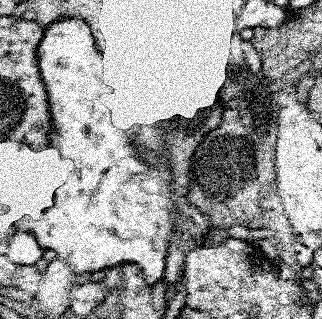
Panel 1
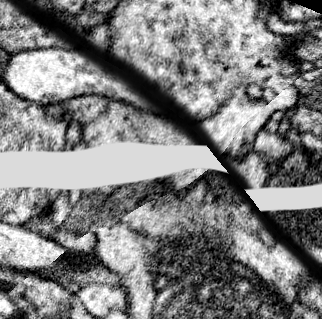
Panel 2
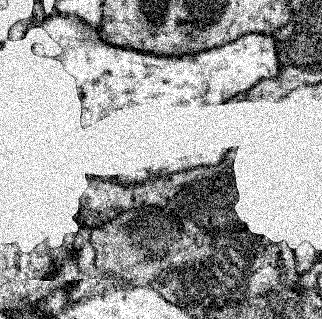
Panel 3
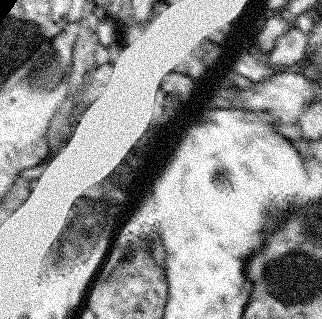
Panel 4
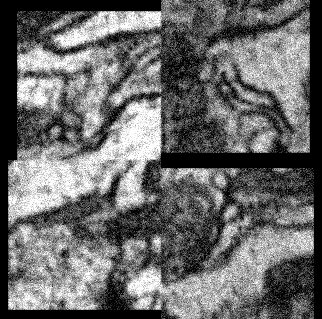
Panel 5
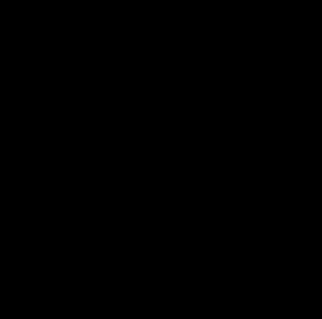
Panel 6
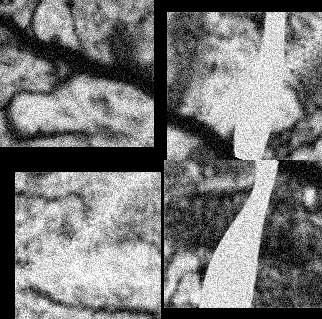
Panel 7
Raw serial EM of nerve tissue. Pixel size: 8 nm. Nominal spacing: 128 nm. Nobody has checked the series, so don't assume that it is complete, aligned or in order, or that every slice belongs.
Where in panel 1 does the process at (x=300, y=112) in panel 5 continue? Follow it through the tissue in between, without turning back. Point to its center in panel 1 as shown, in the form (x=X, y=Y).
(x=102, y=200)

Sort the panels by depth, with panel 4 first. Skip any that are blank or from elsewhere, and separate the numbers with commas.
4, 1, 3, 7, 2, 5

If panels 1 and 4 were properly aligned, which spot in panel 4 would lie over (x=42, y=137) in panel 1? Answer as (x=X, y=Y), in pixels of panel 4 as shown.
(x=247, y=229)

